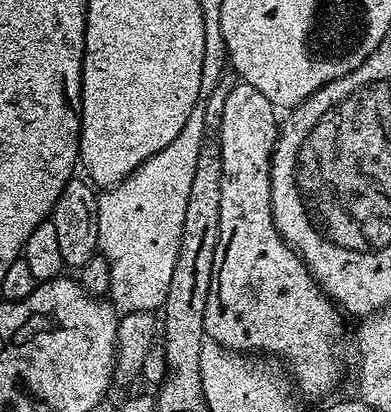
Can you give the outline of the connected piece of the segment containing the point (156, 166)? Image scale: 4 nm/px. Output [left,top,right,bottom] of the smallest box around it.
[98,107,208,313]

